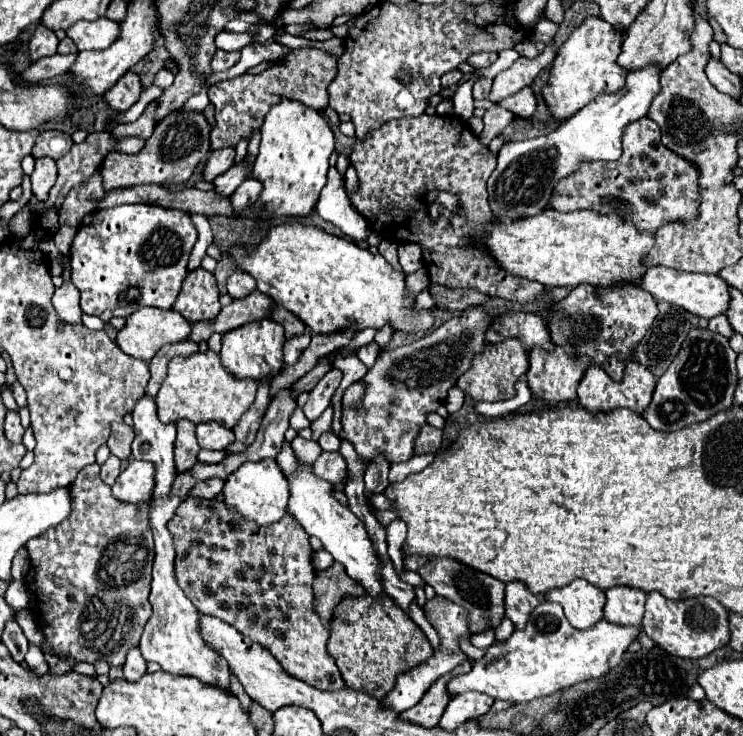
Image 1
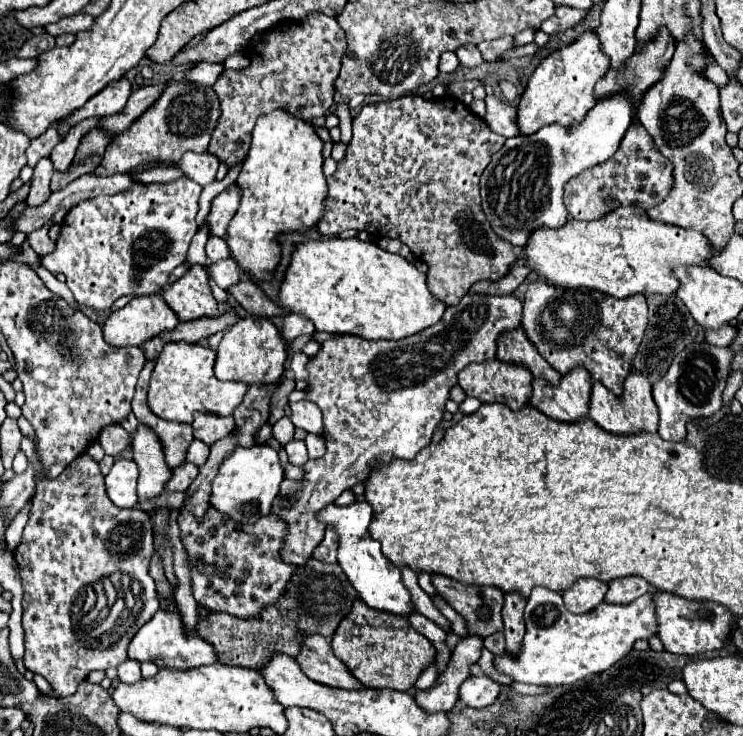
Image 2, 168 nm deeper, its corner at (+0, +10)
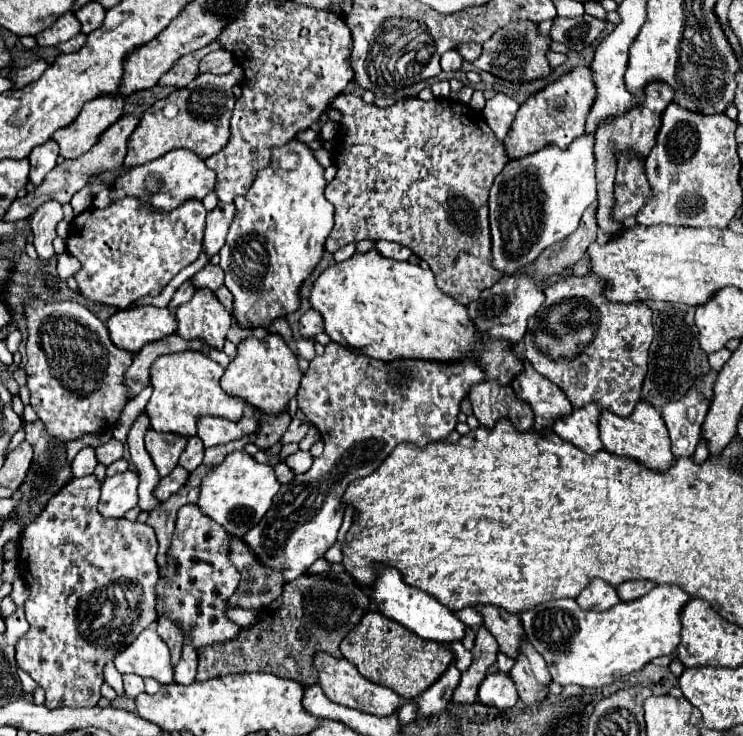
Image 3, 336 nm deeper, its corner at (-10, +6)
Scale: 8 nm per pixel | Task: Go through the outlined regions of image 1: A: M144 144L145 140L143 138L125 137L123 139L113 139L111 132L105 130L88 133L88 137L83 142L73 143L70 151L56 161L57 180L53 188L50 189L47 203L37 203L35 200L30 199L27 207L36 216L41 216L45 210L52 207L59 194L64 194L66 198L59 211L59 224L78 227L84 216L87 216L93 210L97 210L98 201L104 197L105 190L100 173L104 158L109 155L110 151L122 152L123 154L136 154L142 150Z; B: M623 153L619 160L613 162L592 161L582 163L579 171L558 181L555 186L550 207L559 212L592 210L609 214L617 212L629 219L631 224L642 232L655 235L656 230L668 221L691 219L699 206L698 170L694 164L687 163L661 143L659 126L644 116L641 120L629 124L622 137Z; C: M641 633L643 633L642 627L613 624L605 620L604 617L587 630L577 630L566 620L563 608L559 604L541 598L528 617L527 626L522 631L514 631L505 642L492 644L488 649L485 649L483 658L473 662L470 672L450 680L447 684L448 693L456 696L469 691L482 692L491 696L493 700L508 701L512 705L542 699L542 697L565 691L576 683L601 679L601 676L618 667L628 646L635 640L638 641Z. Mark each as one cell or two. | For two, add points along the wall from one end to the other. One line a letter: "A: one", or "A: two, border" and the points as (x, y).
A: two, border (100, 167), (74, 186), (66, 195)
B: one
C: one

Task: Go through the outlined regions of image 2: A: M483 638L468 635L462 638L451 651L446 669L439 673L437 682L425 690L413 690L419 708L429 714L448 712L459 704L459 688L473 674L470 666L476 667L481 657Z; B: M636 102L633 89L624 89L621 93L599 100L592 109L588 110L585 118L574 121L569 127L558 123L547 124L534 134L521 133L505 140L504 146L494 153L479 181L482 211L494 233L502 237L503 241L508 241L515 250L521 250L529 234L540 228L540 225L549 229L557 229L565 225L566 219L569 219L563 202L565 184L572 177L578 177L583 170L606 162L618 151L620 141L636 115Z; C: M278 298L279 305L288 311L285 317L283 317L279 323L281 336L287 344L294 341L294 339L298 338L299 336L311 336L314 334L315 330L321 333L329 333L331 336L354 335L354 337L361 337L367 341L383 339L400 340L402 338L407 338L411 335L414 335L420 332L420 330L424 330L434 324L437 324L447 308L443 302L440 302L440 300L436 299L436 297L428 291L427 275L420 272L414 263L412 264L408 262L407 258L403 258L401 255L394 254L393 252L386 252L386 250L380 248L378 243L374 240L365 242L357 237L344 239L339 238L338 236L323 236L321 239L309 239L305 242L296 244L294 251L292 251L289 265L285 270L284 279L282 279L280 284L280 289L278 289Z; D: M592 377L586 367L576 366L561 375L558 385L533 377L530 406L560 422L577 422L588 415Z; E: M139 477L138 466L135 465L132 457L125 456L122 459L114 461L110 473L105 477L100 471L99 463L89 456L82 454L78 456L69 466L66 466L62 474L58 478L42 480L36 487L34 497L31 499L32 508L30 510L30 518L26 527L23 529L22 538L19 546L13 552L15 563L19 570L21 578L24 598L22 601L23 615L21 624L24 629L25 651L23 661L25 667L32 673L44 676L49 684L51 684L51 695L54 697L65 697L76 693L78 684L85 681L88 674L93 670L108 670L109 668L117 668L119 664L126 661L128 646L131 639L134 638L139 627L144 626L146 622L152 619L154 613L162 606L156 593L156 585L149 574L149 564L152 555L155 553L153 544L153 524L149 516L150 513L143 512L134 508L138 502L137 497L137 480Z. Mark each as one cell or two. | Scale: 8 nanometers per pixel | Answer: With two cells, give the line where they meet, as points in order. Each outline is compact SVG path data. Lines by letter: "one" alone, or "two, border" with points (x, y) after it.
A: one
B: one
C: two, border (288, 312), (293, 311), (304, 315), (313, 324), (315, 329)
D: one
E: two, border (105, 477), (106, 496), (119, 507), (133, 508)

